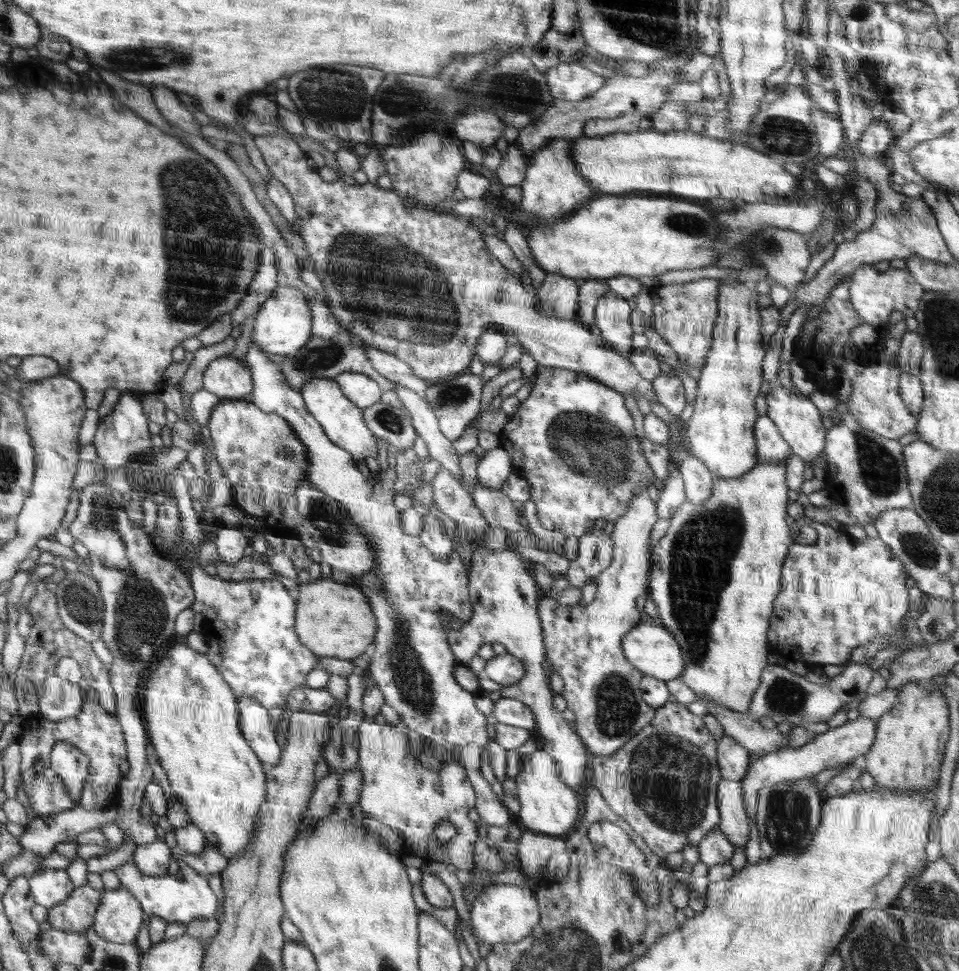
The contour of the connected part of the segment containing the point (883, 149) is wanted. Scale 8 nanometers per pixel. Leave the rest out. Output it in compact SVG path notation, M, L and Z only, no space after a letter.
M874 120L857 142L862 155L870 157L882 157L886 155L894 144L896 135L888 128L887 122Z

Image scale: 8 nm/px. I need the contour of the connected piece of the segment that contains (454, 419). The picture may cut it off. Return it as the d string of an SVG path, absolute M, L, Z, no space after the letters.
M469 371L445 378L438 383L428 383L425 398L439 420L439 429L451 442L458 440L463 435L468 424L482 409L483 385L481 375L474 375Z

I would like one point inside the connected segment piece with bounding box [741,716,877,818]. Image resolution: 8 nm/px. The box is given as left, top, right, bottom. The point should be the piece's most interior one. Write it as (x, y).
(845, 743)

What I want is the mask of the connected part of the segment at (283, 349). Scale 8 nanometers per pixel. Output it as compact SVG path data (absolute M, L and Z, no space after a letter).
M277 286L273 296L265 300L258 311L256 321L254 322L251 343L256 343L267 353L292 355L298 352L311 339L311 324L312 313L304 292L300 292L296 288L290 288L290 286Z

